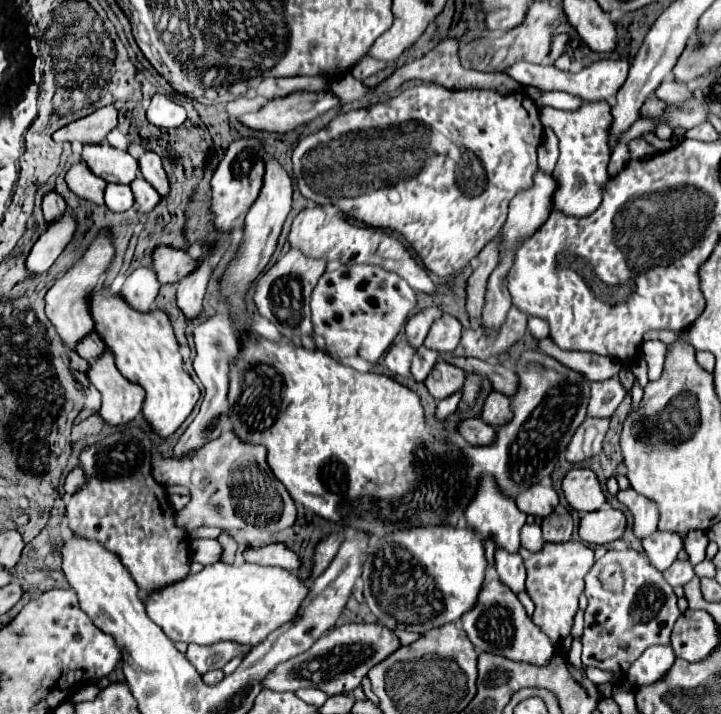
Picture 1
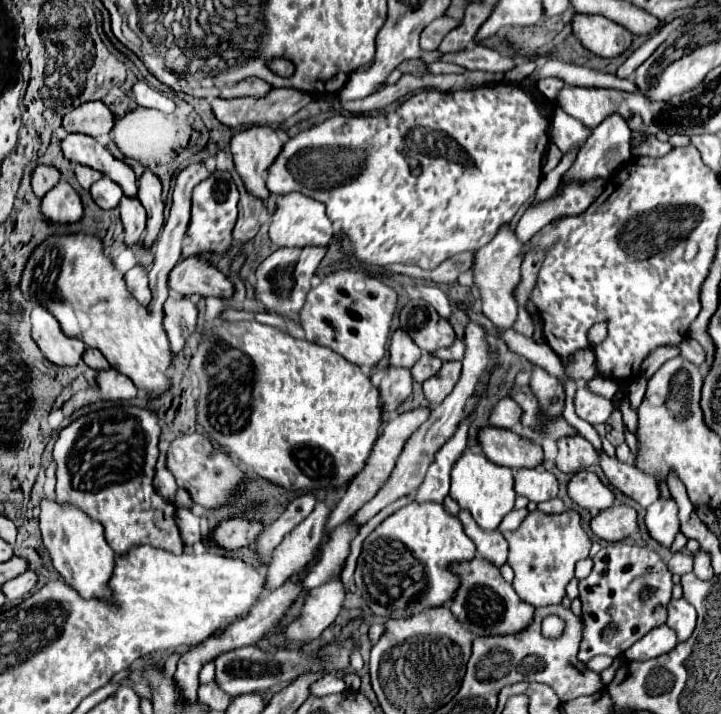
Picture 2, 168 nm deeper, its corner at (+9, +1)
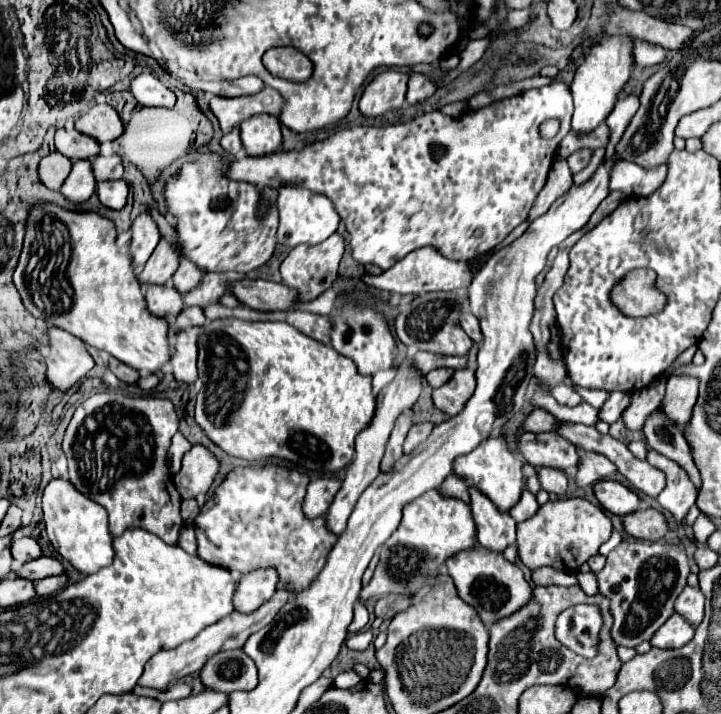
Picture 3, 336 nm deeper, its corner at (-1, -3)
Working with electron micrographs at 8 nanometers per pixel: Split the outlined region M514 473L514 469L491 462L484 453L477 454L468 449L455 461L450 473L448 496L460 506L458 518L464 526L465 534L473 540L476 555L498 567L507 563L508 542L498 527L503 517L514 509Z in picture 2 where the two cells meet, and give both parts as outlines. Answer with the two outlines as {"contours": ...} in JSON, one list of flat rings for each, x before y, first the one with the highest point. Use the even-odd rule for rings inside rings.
{"contours":[[[468,449,459,456,451,468,449,497,458,502,460,509,466,509,483,530,495,530,501,520,514,509,514,469,491,462,485,454,473,453]],[[459,509,458,518,464,526,465,534,473,540,478,557,485,558,498,567,507,563,508,542,505,541,502,531,483,530,466,509]]]}

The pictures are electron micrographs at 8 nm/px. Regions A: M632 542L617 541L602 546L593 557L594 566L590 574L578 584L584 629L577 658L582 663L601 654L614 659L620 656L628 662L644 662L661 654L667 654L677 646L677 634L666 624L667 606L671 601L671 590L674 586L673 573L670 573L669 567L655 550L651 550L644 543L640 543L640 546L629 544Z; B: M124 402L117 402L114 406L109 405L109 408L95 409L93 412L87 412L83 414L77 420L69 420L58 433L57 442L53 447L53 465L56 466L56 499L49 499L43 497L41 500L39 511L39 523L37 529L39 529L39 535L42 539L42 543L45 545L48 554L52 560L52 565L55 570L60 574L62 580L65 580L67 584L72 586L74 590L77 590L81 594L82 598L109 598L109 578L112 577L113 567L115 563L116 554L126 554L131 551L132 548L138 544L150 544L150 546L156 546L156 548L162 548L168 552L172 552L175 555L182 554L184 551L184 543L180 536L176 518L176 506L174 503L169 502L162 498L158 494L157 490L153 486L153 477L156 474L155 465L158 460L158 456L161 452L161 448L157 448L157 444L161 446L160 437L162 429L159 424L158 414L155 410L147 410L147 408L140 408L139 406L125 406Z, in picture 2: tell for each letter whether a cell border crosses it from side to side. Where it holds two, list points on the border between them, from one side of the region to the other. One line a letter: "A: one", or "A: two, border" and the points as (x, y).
A: two, border (665, 623), (647, 631), (622, 656)
B: two, border (56, 499), (76, 505), (93, 517), (102, 526), (103, 537), (115, 555)

